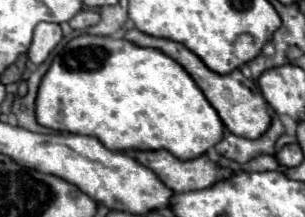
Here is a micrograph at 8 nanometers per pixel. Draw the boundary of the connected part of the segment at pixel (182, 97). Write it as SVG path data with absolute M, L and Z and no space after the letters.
M80 34L52 60L36 98L36 118L42 126L98 138L110 150L168 150L176 158L192 160L206 154L224 136L224 122L206 100L192 76L156 48L142 48L124 38Z

